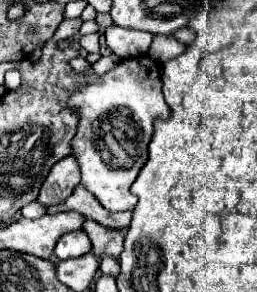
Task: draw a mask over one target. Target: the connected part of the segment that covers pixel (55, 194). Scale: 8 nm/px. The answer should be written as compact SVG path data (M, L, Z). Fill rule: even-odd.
M72 155L64 157L50 169L46 181L40 187L40 195L36 201L44 207L58 205L72 195L78 183L80 183L80 171L76 169L76 159Z

